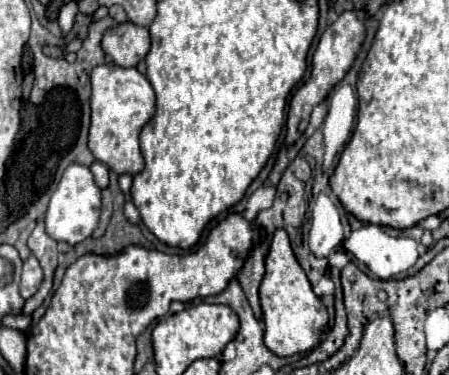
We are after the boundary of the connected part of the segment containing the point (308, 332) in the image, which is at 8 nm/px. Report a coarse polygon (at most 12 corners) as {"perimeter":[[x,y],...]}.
{"perimeter":[[277,229],[259,289],[265,345],[319,345],[327,309]]}

